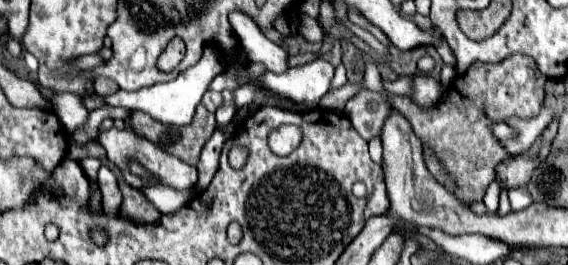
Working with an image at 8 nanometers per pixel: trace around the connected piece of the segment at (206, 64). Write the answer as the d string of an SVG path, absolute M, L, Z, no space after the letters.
M206 44L204 46L204 54L198 60L198 64L188 68L186 72L182 72L176 80L172 80L168 84L156 84L156 86L150 86L150 88L142 88L138 92L124 92L124 90L120 90L120 92L116 92L112 96L106 96L104 104L108 108L120 106L120 108L128 108L128 110L142 110L142 112L148 112L152 118L160 120L162 124L184 126L184 124L188 124L192 120L194 110L200 104L204 92L208 90L210 80L214 80L222 70L224 70L224 64L222 64L220 50L216 48L216 44Z

